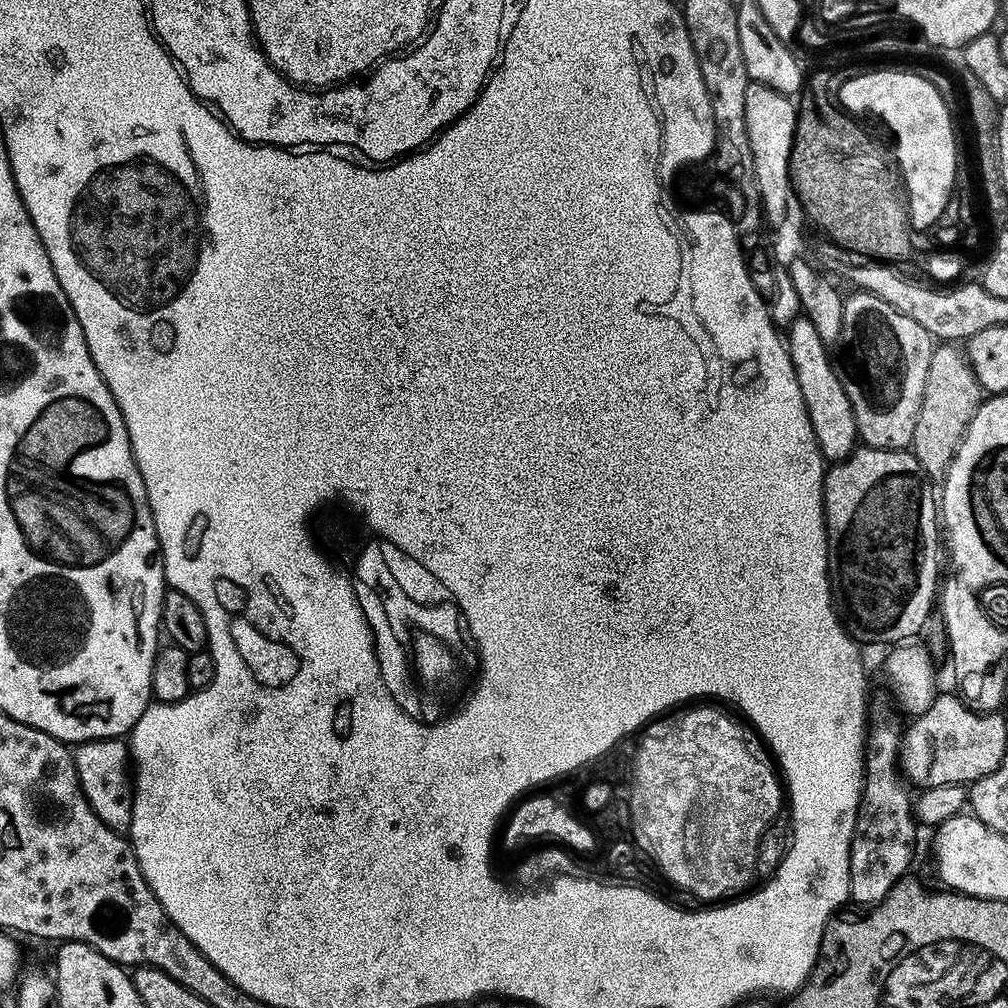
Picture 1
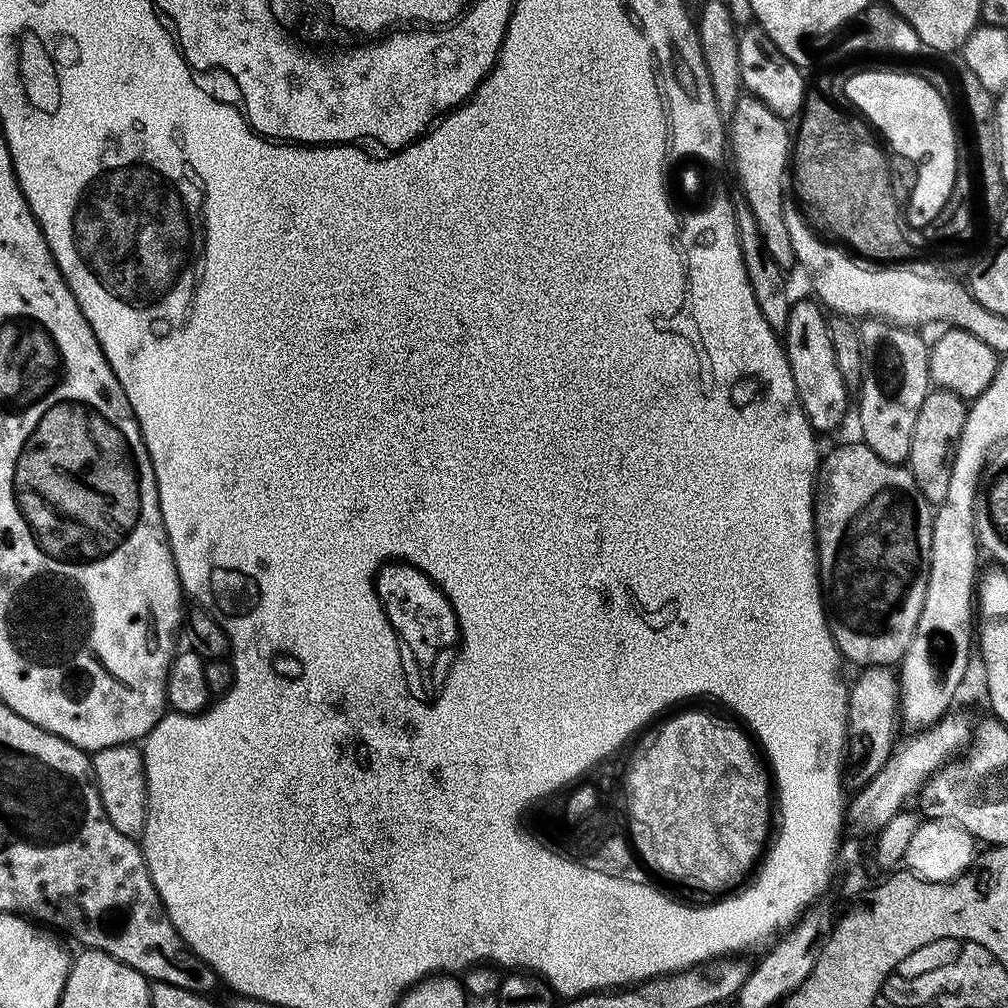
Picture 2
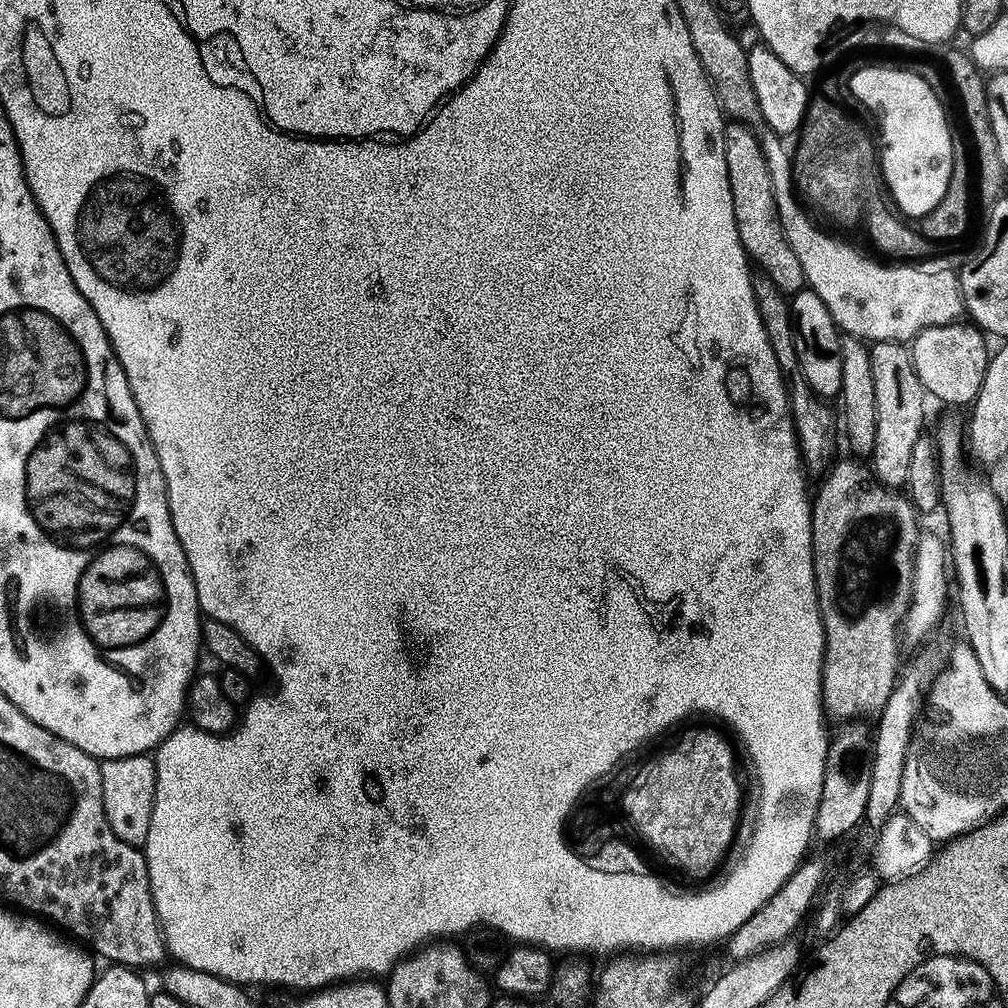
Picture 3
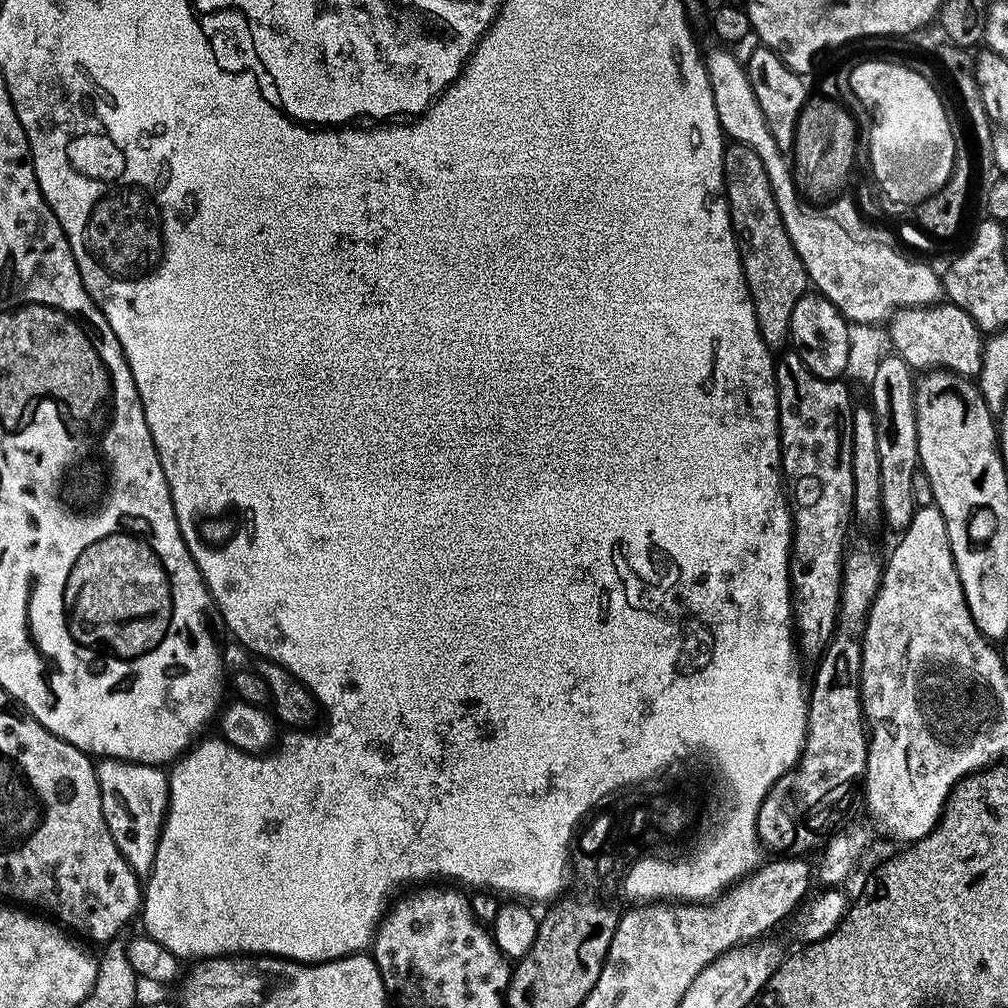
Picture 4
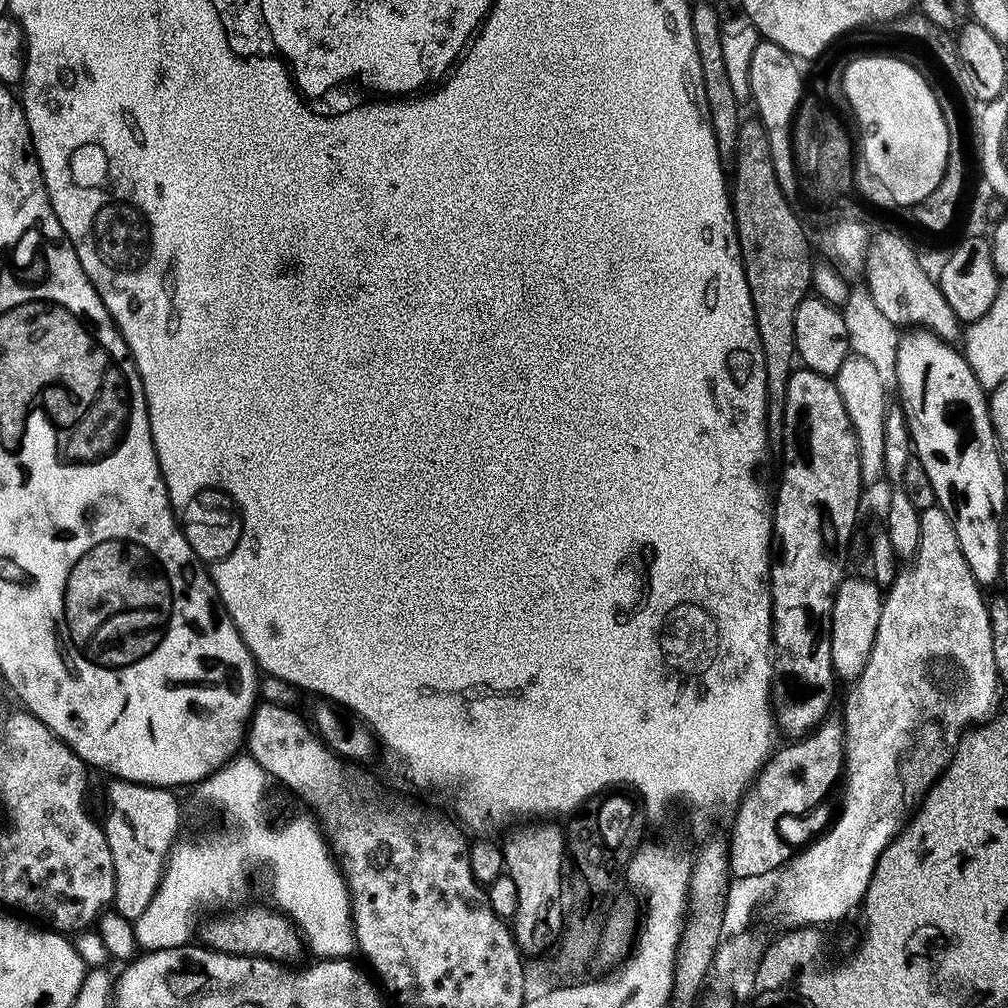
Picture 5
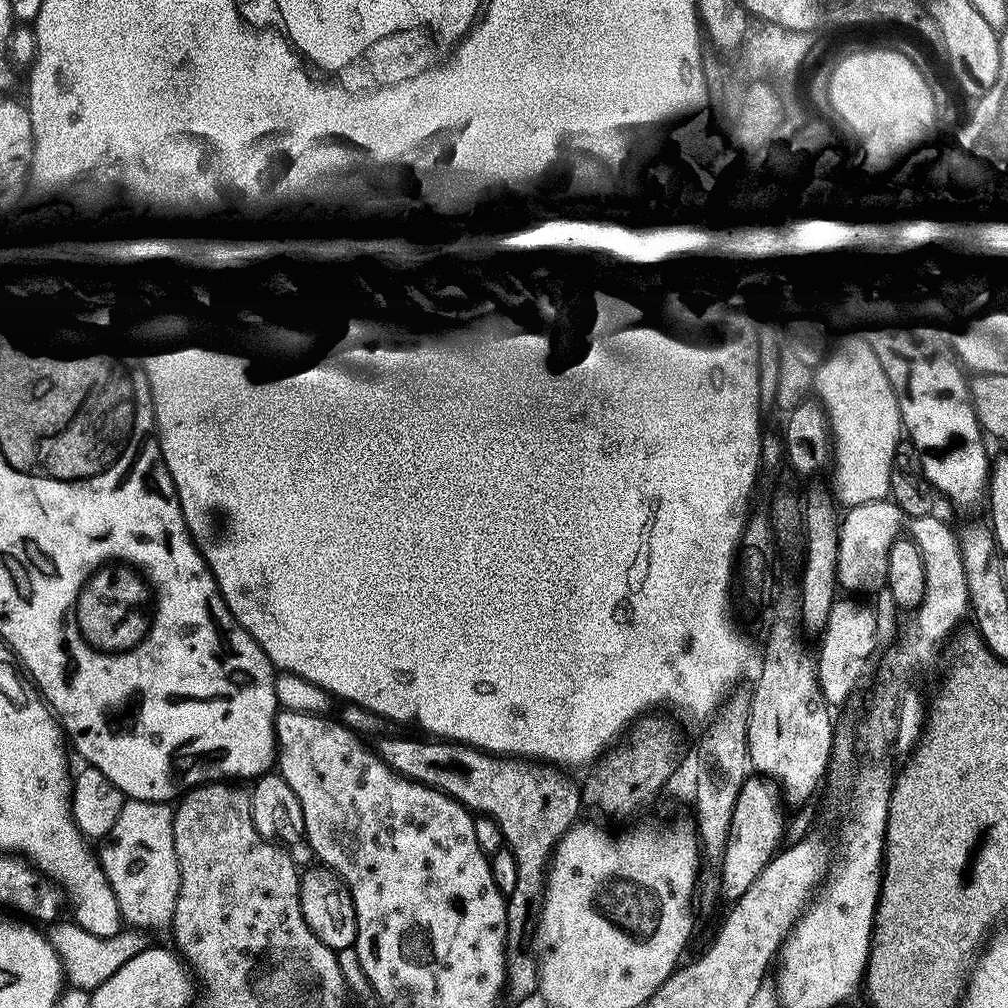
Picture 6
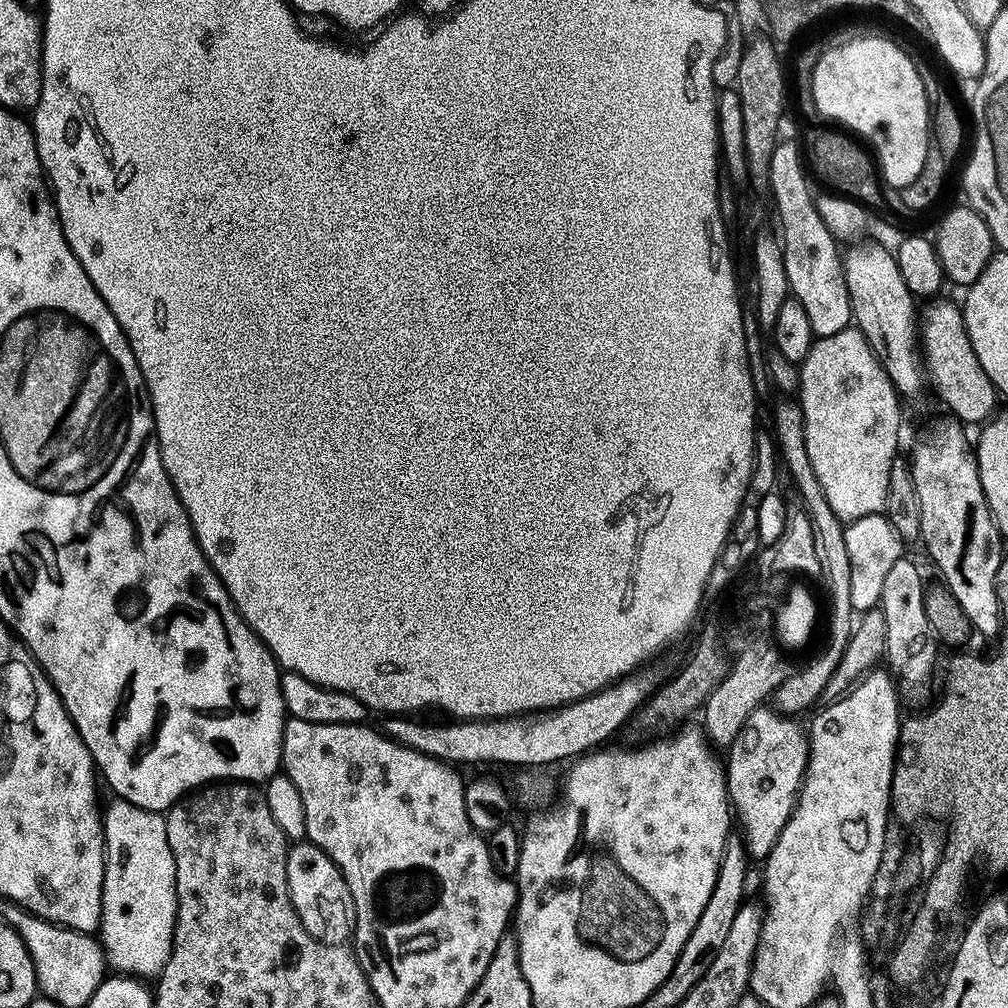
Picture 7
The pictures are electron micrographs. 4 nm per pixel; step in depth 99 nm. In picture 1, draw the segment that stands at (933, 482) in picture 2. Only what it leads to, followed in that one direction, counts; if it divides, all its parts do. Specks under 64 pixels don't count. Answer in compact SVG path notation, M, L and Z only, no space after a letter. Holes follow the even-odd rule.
M948 342L933 347L930 370L926 370L926 386L922 390L922 406L918 406L918 422L914 422L910 451L918 458L921 470L929 478L943 477L956 457L956 448L964 437L972 415L982 403L982 389L968 364L968 357L956 348Z

